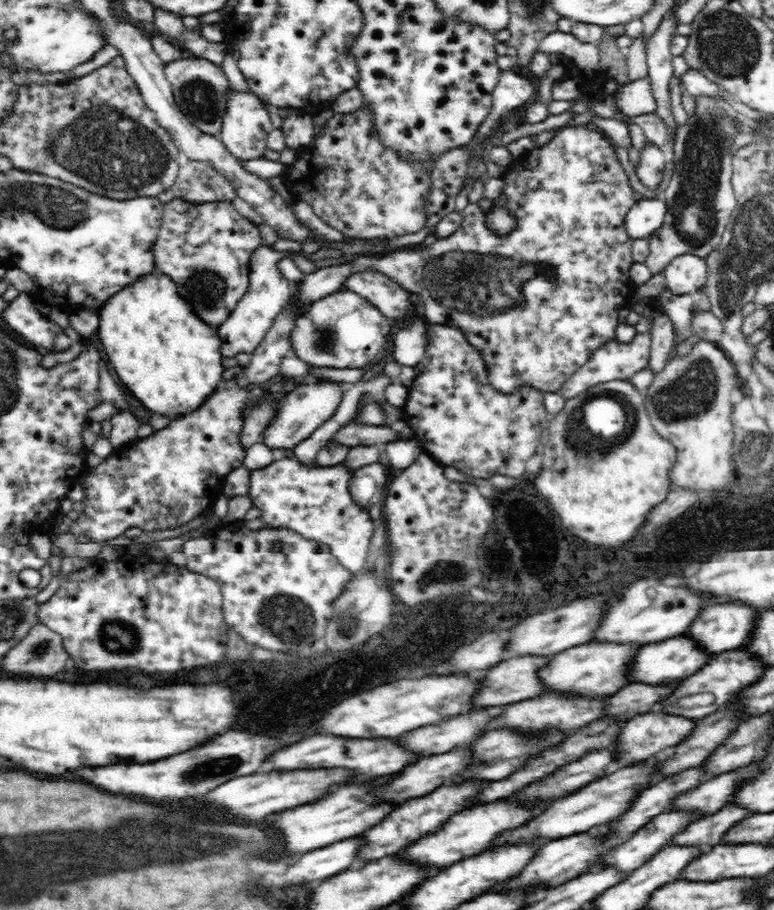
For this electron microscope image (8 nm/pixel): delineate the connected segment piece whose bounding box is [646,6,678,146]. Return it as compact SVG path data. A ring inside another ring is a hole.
M673 6L664 16L659 25L659 29L649 39L647 44L647 66L651 91L656 105L655 113L666 125L668 146L674 144L677 123L672 111L672 98L670 97L669 82L672 78L672 51L670 41L674 35L675 28L678 26L673 18Z

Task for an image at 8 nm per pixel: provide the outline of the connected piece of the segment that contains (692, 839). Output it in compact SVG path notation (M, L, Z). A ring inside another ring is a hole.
M728 806L724 810L720 810L714 816L708 816L706 820L700 820L692 824L688 830L685 829L684 834L680 834L675 839L675 844L678 846L705 846L714 847L718 842L726 837L726 832L730 831L732 826L740 824L742 820L750 818L752 812L746 812L746 808L734 808Z

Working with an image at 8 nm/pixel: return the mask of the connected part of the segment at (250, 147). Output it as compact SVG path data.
M236 94L230 100L230 106L226 106L223 112L223 128L219 134L220 140L224 146L241 162L248 160L256 160L264 155L266 147L266 139L272 129L270 116L264 108L264 104L259 98L254 96L246 96L246 94Z

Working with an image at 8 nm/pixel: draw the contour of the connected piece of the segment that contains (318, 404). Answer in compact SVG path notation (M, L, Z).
M318 379L316 382L300 383L294 390L281 396L280 412L278 416L270 422L263 435L263 442L274 448L294 448L299 442L310 438L326 420L334 416L336 410L342 404L345 391L338 382L329 379Z

